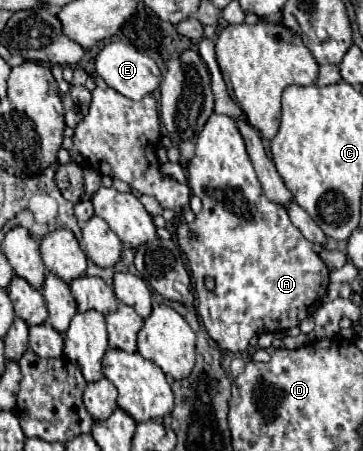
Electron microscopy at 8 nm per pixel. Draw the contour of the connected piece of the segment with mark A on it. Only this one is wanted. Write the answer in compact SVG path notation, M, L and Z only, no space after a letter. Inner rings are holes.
M213 114L213 116L207 120L203 132L199 134L195 156L191 158L191 162L189 162L189 166L187 166L187 174L189 174L189 178L187 178L187 180L189 180L189 188L191 188L193 194L197 194L197 196L201 198L203 210L195 216L195 220L193 220L191 224L183 224L183 222L177 224L177 240L179 240L181 250L187 254L189 270L191 270L191 276L193 276L193 282L195 282L197 314L199 314L199 318L203 320L203 326L205 326L207 334L217 342L217 346L219 346L221 350L227 350L227 352L243 352L243 350L247 348L249 340L251 340L253 336L257 336L257 334L265 334L265 332L285 332L285 330L289 330L289 328L293 328L293 326L299 326L307 316L311 316L311 314L321 306L321 302L323 302L323 298L325 298L325 294L327 294L329 270L327 270L325 262L319 258L319 254L315 254L313 244L307 242L307 240L301 236L301 232L291 224L291 220L289 220L285 208L283 208L281 204L271 202L271 200L263 194L263 188L259 186L259 180L257 180L255 170L253 170L253 166L251 166L251 160L249 160L249 156L247 156L247 152L245 152L243 138L241 138L237 126L235 126L235 122L233 122L229 116ZM191 232L197 232L197 234L199 234L199 238L193 240L193 242L191 242L191 236L189 236ZM205 276L213 276L213 280L215 280L215 290L213 290L213 292L203 290L203 280L205 280Z

